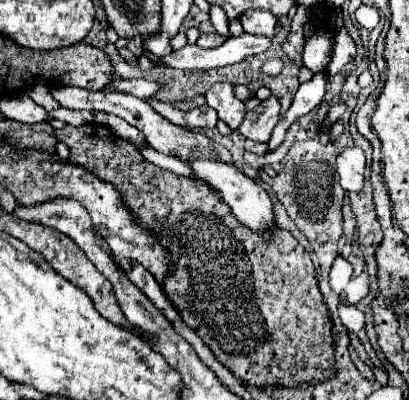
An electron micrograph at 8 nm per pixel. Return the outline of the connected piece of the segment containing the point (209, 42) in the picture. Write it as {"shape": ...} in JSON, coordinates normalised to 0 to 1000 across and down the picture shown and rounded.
{"shape":[[[491,85],[487,100],[482,100],[482,115],[491,115],[491,120],[531,120],[550,100],[555,95],[545,95],[540,85]]]}

